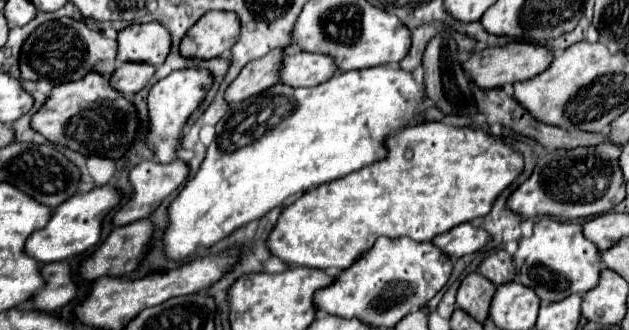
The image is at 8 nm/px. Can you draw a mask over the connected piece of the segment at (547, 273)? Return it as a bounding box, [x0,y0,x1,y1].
[514,216,600,302]

